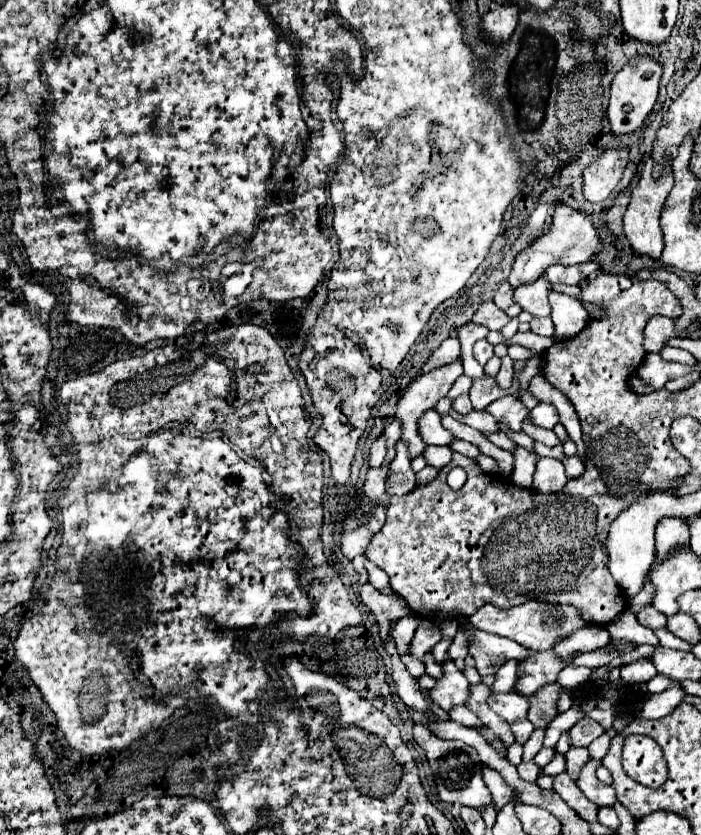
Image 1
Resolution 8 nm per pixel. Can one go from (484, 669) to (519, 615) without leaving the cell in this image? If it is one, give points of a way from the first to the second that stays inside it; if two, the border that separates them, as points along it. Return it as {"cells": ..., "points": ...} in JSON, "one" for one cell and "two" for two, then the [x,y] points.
{"cells":"two","points":[[469,623],[476,630],[483,630],[490,634],[509,638],[531,651]]}

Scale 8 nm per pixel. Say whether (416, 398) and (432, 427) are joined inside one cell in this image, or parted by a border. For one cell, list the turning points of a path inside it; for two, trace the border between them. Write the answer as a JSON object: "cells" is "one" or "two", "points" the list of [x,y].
{"cells":"two","points":[[427,445],[420,438],[418,423],[420,416],[423,416],[423,413],[425,411],[428,411],[429,409],[434,409]]}

